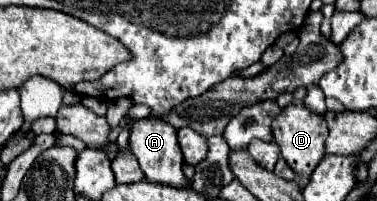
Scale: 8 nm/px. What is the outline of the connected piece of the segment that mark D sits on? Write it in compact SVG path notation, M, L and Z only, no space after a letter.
M290 104L274 120L272 130L274 130L274 140L280 146L282 158L300 178L310 178L310 172L314 172L314 164L318 164L318 160L322 160L326 154L326 132L328 132L326 120L320 114L312 114L306 106Z

